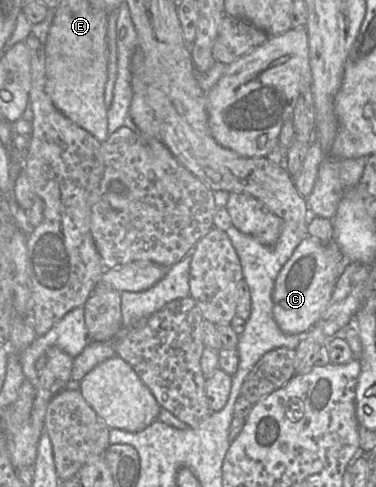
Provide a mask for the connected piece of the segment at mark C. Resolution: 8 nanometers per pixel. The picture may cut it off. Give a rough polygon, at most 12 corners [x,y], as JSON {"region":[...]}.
{"region":[[307,235],[274,284],[273,317],[305,334],[346,261]]}

